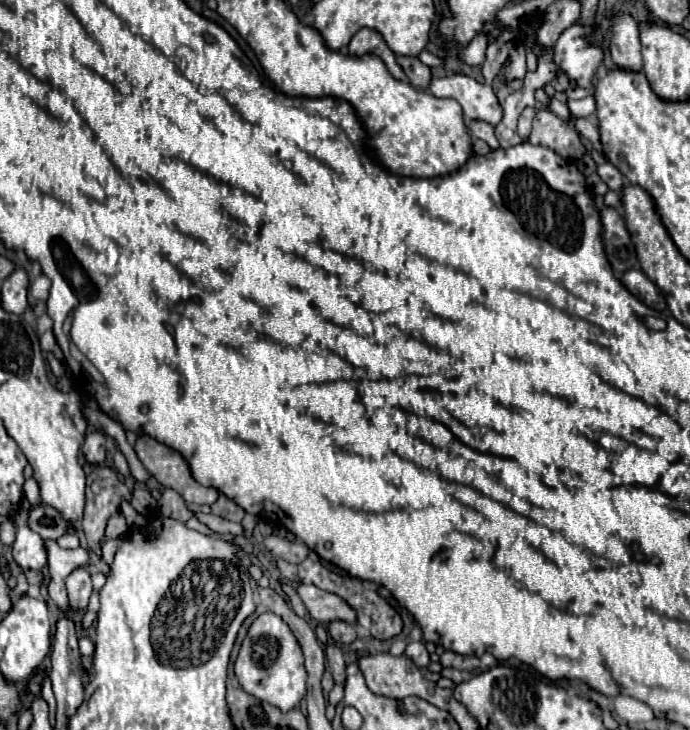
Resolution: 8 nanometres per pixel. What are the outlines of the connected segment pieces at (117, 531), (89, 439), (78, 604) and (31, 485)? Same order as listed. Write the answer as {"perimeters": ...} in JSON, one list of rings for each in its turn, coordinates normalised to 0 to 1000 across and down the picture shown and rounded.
{"perimeters":[[[[172,703],[170,708],[161,708],[161,711],[158,711],[152,738],[161,738],[161,736],[170,736],[170,733],[178,733],[181,727],[184,727],[184,716],[181,716],[181,708]]],[[[135,590],[123,599],[123,607],[120,607],[120,623],[129,634],[141,637],[141,634],[149,634],[152,632],[152,618],[155,618],[155,601],[149,593],[143,590]]],[[[109,779],[97,796],[97,812],[100,812],[100,826],[103,834],[123,834],[129,826],[129,815],[135,810],[132,804],[132,788],[126,779]]],[[[39,656],[33,664],[33,673],[36,673],[36,681],[42,684],[42,689],[51,695],[57,689],[57,667],[54,667],[51,656]]]]}

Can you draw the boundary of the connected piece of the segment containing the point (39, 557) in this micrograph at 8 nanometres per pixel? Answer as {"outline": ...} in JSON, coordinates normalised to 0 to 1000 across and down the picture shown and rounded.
{"outline":[[[25,719],[19,763],[30,779],[62,779],[68,771],[65,738],[59,733],[51,733],[51,727],[45,727],[39,719]]]}

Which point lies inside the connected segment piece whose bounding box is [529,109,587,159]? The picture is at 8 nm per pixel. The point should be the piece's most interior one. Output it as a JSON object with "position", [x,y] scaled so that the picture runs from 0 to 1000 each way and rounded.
{"position":[796,178]}

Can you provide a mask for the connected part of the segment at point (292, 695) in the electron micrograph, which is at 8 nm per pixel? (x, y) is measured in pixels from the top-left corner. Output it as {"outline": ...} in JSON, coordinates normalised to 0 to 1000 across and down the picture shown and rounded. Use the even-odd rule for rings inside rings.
{"outline":[[[378,840],[358,862],[358,873],[352,875],[341,903],[341,927],[358,949],[404,968],[410,977],[430,968],[442,955],[445,919],[439,911],[436,886],[416,853],[410,853],[410,848],[404,848],[399,840]]]}

